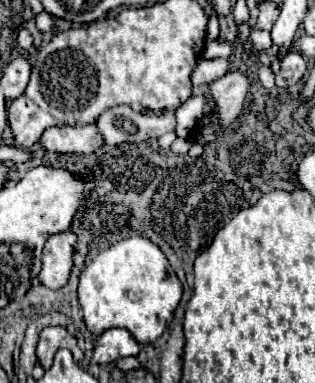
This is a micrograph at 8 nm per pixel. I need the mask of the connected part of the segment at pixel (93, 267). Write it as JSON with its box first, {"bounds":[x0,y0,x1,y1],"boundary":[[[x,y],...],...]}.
{"bounds":[78,236,182,365],"boundary":[[[130,236],[108,250],[102,250],[82,270],[78,284],[78,302],[84,324],[94,336],[98,336],[90,363],[106,365],[118,358],[138,356],[140,344],[150,344],[162,336],[180,298],[182,284],[154,242],[142,236]]]}

